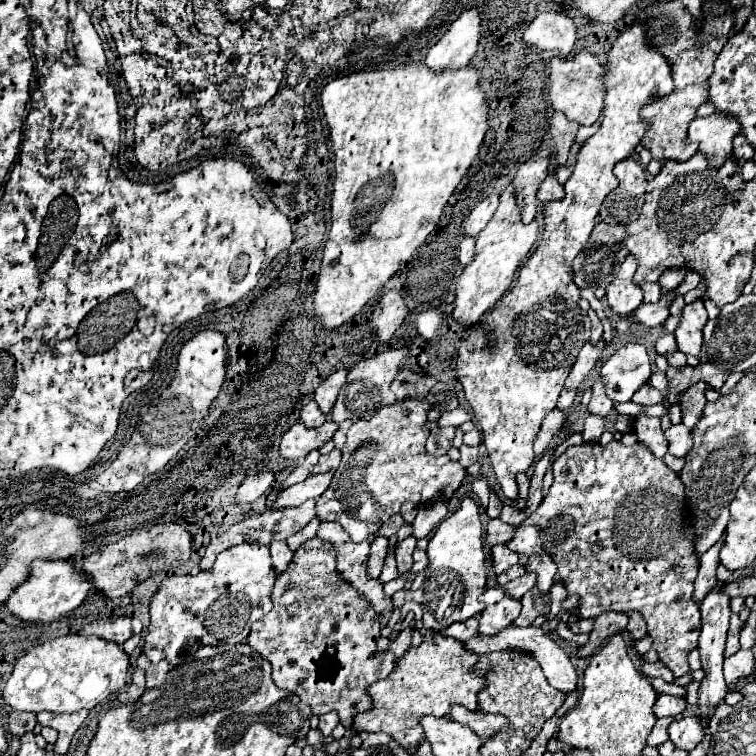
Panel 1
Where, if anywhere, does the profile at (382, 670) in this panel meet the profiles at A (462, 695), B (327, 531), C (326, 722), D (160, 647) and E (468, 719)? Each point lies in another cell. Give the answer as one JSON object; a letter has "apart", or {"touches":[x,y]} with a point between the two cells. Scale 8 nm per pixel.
{"A":{"touches":[370,696]},"B":{"touches":[347,581]},"C":{"touches":[334,711]},"D":{"touches":[267,613]},"E":"apart"}

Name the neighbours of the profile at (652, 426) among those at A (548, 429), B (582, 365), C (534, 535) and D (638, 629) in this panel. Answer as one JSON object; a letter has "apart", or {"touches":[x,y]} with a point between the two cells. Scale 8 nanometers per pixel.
{"A":"apart","B":"apart","C":{"touches":[650,450]},"D":"apart"}

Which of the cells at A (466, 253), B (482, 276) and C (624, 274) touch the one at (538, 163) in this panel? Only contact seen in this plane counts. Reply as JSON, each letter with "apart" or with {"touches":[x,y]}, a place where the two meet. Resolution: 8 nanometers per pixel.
{"A":"apart","B":{"touches":[518,207]},"C":"apart"}

